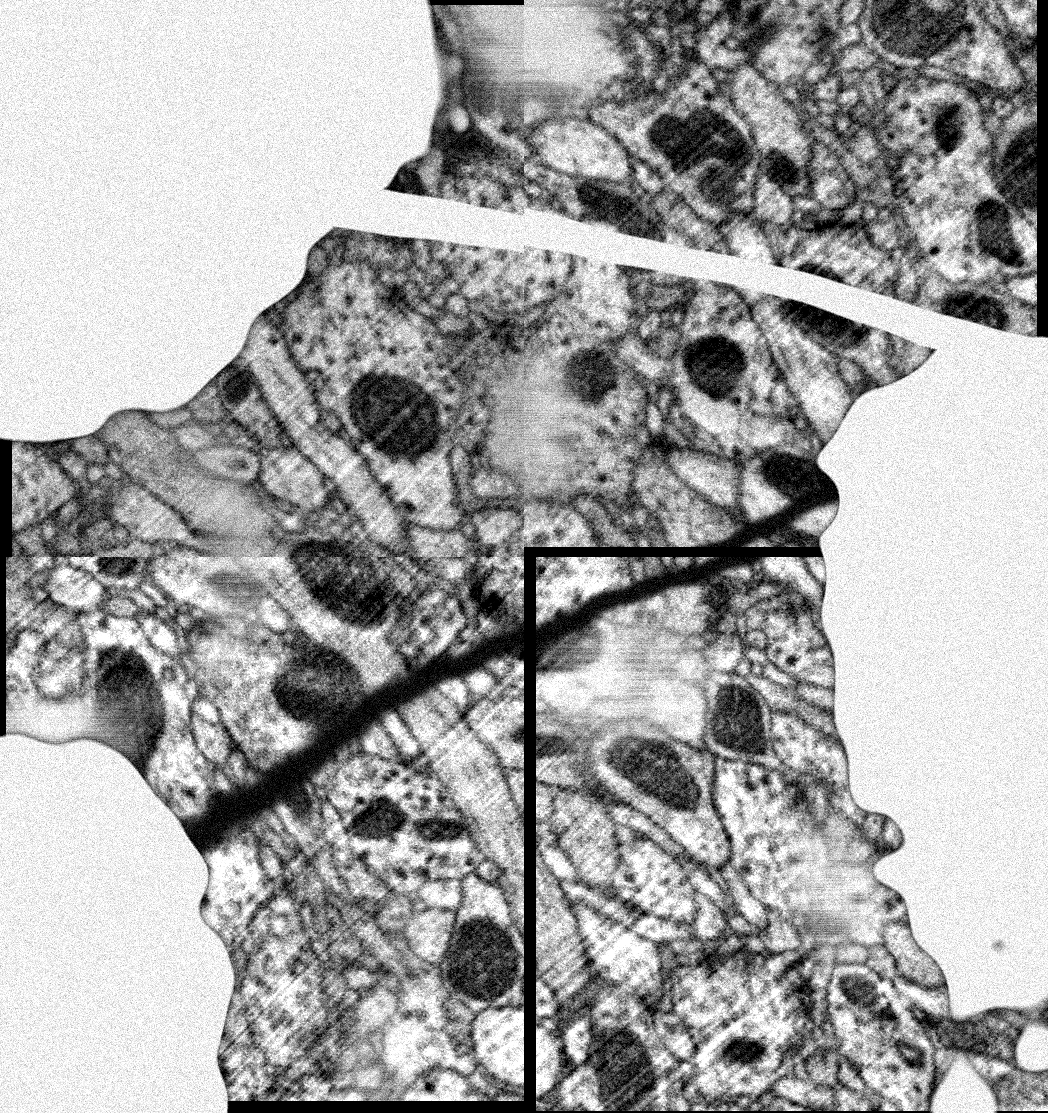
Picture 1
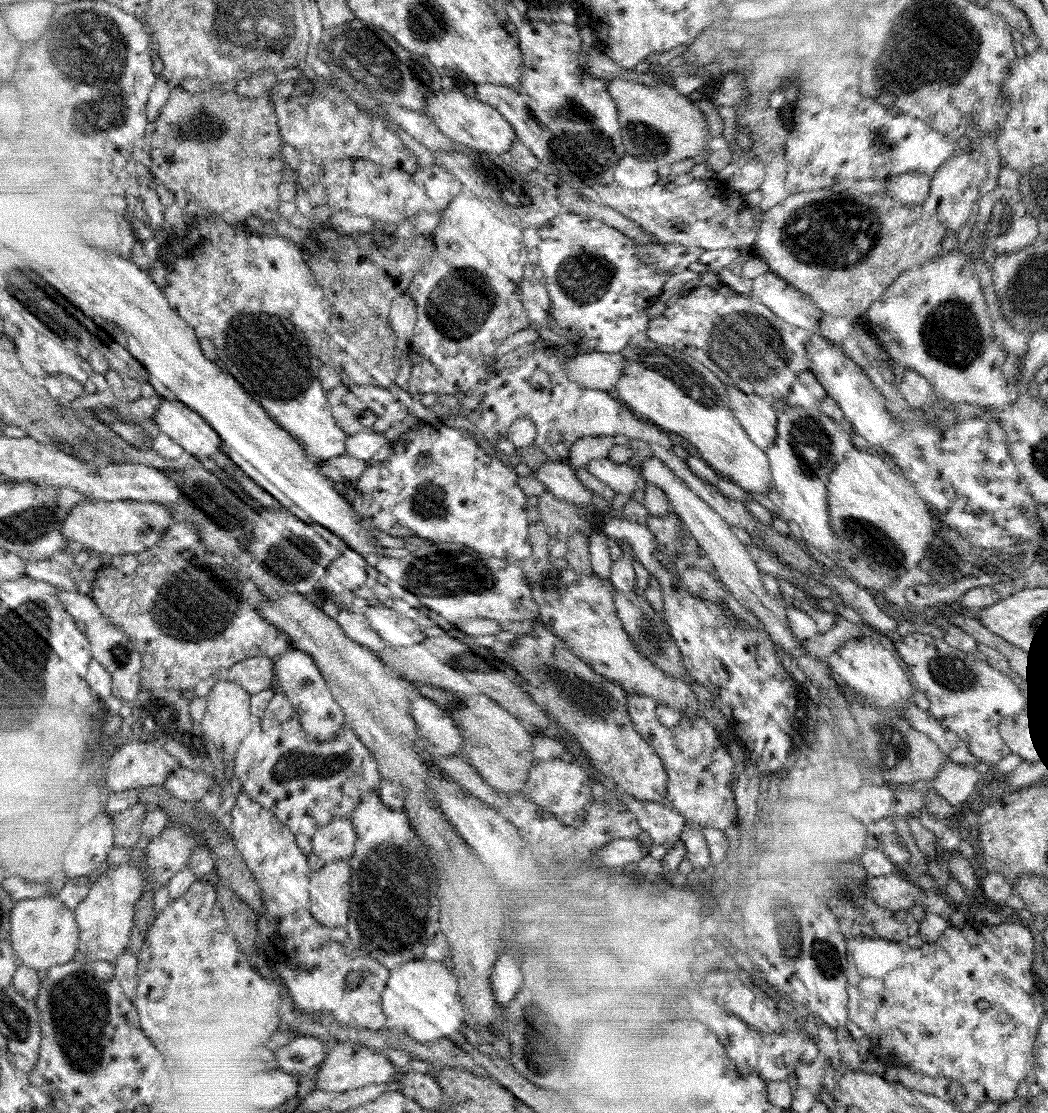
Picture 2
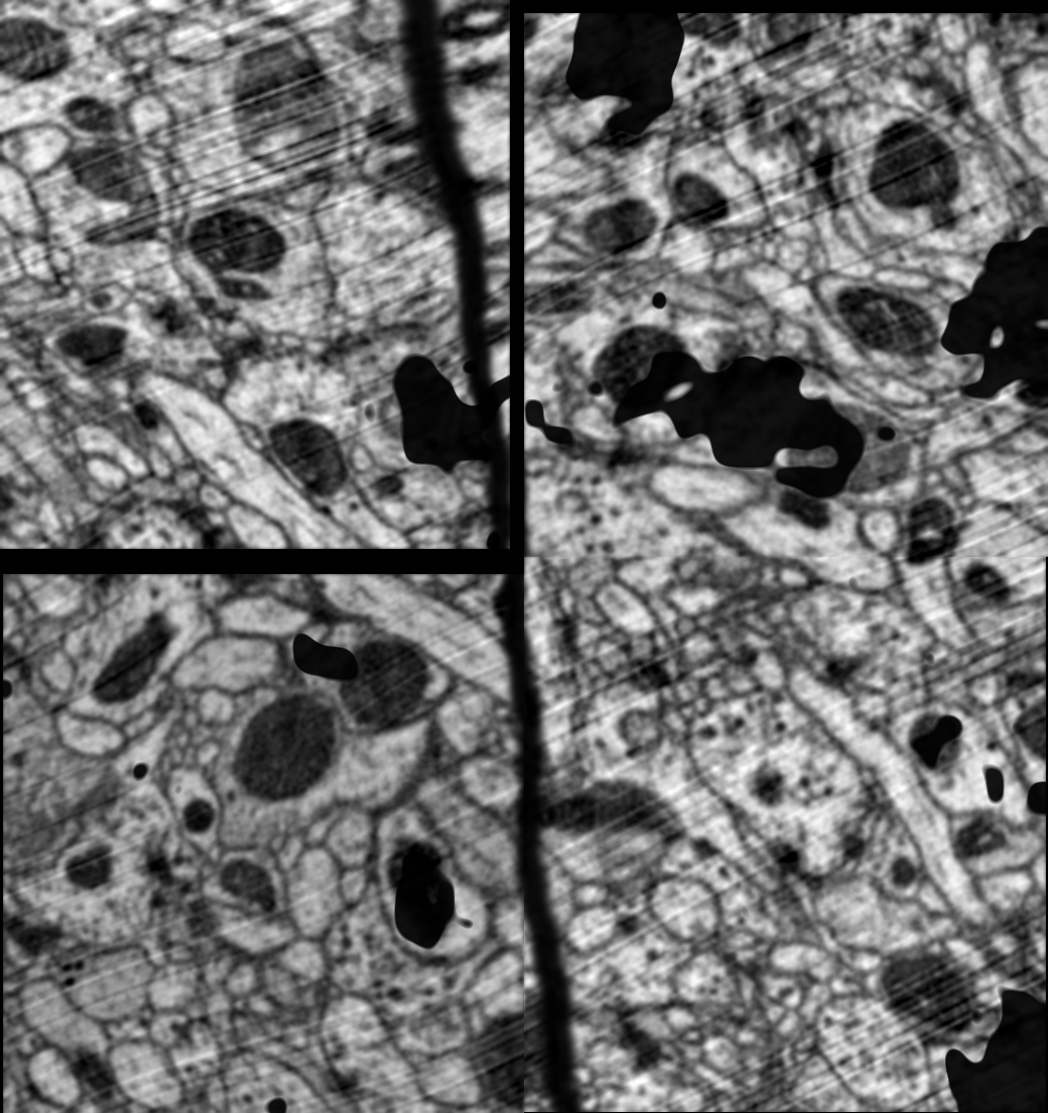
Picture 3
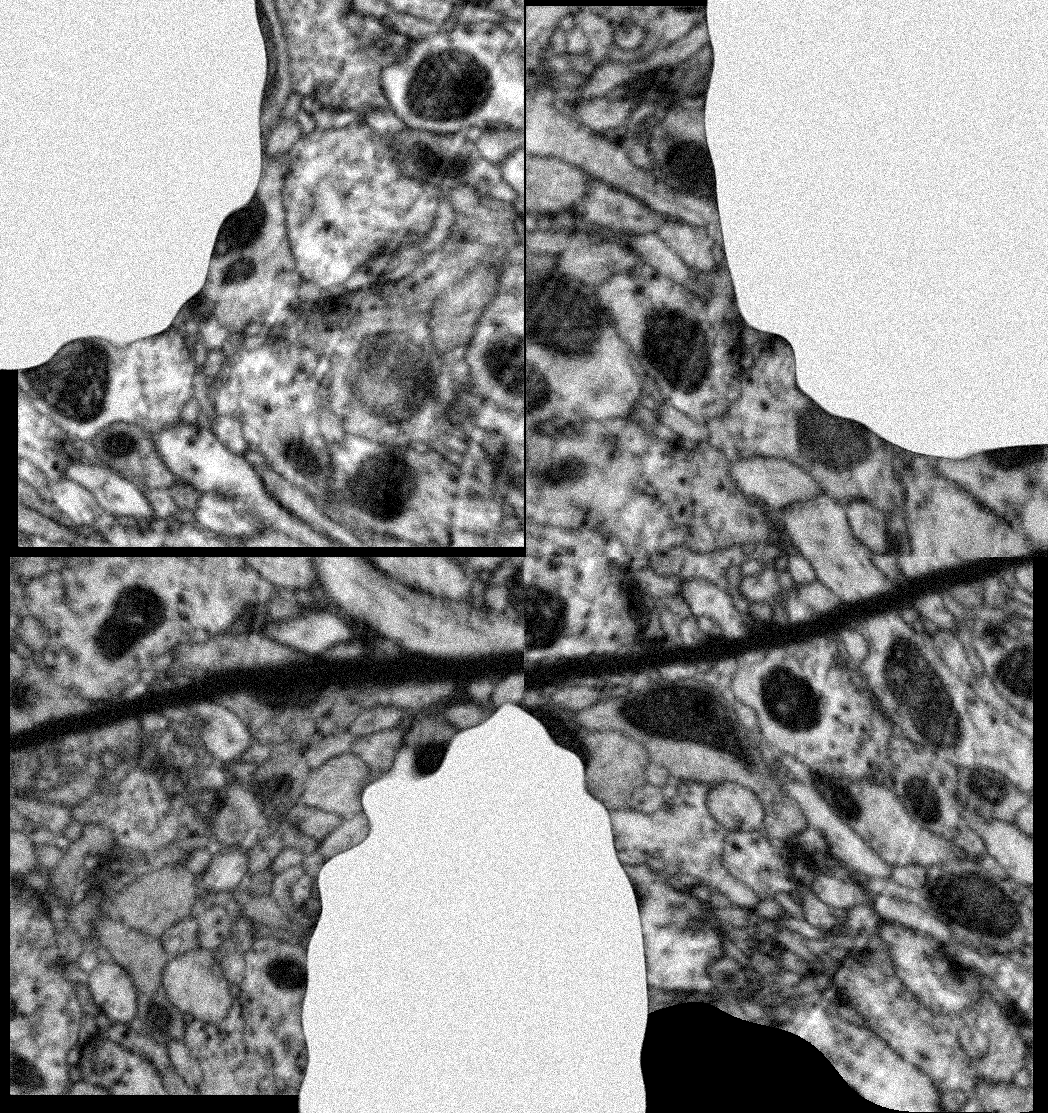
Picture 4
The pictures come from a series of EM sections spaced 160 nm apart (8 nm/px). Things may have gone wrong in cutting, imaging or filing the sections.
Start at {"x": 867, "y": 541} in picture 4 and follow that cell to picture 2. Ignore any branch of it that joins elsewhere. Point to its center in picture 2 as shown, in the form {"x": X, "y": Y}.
{"x": 756, "y": 415}

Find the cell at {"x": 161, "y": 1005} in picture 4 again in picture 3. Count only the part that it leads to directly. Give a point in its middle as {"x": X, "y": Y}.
{"x": 48, "y": 1013}

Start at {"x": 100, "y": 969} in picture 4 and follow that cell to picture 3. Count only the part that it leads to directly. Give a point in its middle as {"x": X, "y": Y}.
{"x": 51, "y": 1075}

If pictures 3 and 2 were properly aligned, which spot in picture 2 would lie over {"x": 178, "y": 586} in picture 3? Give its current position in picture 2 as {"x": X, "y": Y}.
{"x": 101, "y": 454}

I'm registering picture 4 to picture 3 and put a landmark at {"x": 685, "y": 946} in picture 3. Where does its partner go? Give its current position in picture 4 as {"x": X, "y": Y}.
{"x": 723, "y": 833}

